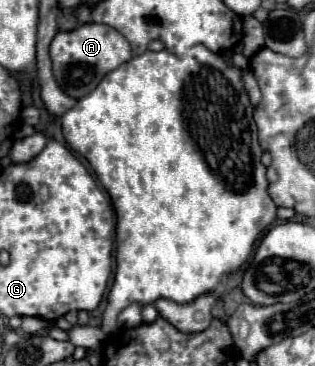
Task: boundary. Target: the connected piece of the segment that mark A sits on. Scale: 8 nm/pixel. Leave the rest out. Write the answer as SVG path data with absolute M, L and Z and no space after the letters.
M81 24L77 28L73 28L71 32L59 30L49 44L49 56L53 62L53 74L55 74L55 80L59 82L59 88L67 96L79 100L79 98L87 96L89 92L93 92L95 86L101 82L101 78L109 70L115 70L119 64L123 64L131 58L131 46L111 26Z

